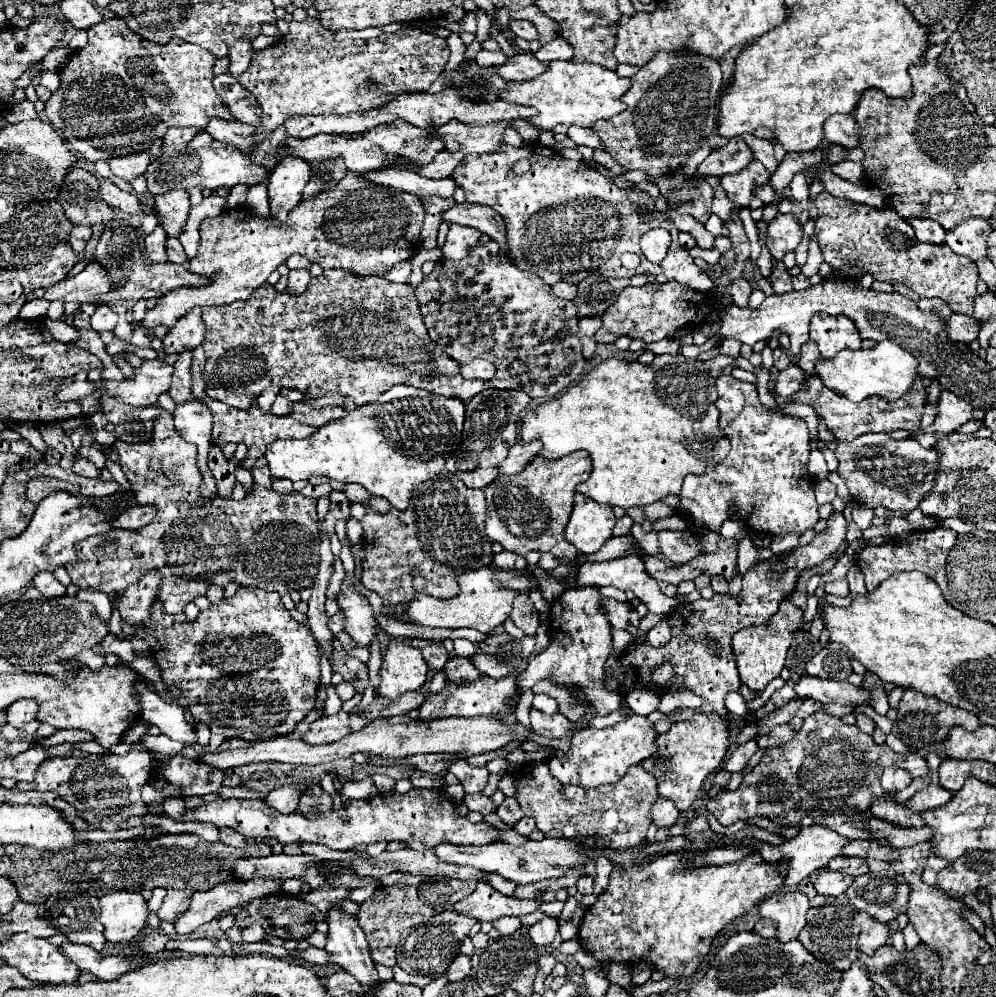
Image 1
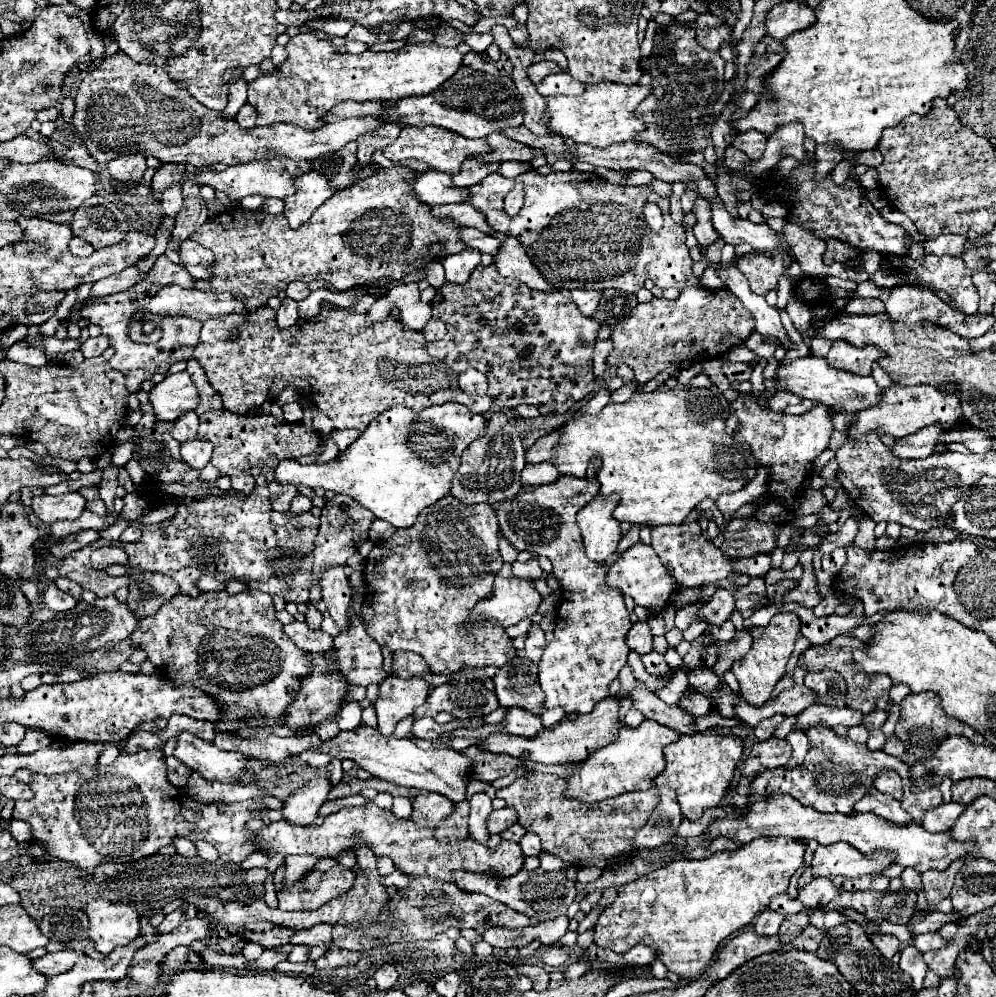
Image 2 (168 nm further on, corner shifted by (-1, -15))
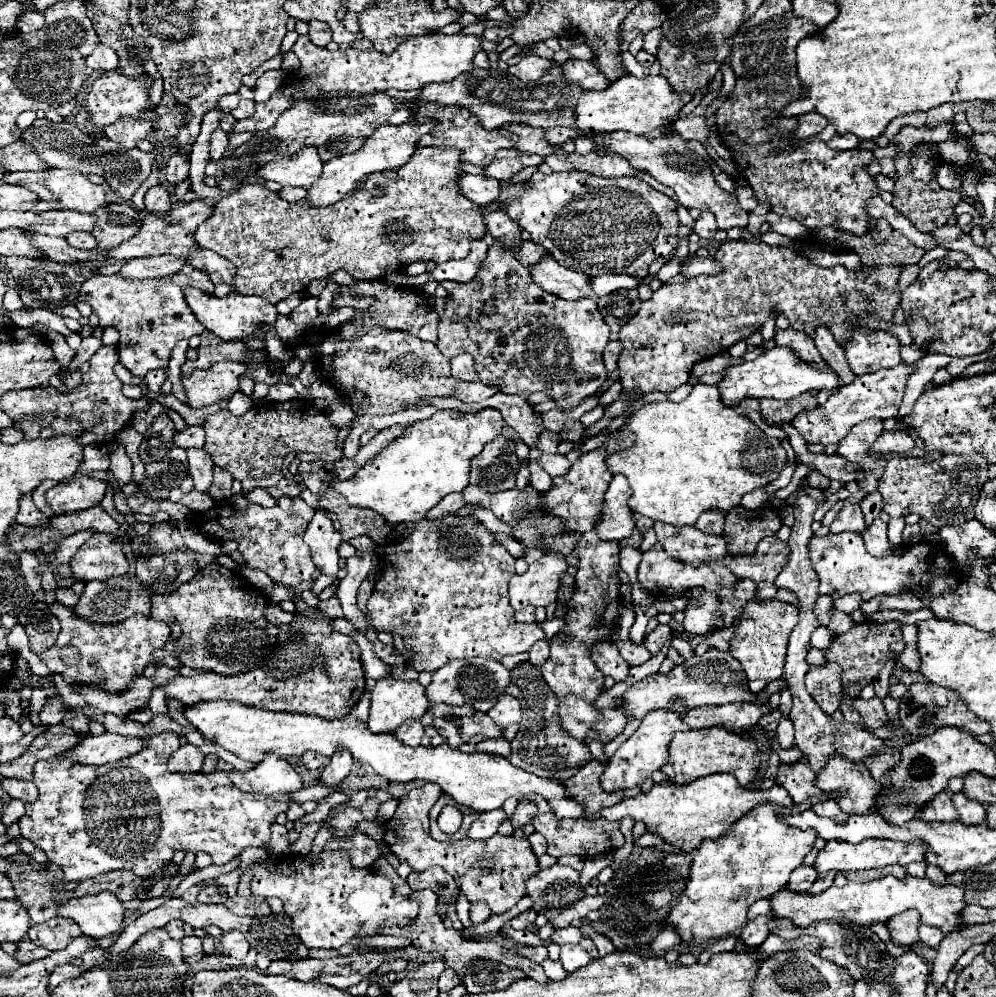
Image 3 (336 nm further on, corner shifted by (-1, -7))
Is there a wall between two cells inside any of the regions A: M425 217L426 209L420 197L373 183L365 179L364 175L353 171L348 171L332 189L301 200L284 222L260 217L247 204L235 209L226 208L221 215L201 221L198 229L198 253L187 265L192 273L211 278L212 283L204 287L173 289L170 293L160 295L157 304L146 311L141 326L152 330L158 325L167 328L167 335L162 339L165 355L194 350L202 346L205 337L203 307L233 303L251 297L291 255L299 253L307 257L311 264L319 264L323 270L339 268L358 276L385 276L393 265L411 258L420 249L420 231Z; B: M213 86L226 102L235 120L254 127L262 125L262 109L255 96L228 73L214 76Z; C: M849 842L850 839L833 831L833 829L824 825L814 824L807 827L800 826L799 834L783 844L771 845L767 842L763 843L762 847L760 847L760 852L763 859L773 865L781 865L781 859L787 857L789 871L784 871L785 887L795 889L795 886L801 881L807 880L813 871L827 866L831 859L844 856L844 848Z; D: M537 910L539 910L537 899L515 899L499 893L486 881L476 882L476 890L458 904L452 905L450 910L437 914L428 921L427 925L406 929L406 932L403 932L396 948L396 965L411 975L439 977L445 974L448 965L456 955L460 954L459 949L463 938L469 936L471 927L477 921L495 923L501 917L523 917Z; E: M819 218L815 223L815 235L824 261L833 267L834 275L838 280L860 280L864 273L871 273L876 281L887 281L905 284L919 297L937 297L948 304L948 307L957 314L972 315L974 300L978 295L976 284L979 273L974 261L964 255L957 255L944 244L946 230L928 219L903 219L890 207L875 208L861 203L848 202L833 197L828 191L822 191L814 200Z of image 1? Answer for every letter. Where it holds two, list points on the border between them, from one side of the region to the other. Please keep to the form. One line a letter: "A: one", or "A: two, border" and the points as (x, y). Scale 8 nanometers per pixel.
A: two, border (201, 308), (199, 306), (190, 307), (167, 328)
B: one
C: one
D: two, border (451, 909), (467, 914), (477, 920)
E: two, border (906, 220), (913, 230), (915, 237), (920, 241), (944, 245)

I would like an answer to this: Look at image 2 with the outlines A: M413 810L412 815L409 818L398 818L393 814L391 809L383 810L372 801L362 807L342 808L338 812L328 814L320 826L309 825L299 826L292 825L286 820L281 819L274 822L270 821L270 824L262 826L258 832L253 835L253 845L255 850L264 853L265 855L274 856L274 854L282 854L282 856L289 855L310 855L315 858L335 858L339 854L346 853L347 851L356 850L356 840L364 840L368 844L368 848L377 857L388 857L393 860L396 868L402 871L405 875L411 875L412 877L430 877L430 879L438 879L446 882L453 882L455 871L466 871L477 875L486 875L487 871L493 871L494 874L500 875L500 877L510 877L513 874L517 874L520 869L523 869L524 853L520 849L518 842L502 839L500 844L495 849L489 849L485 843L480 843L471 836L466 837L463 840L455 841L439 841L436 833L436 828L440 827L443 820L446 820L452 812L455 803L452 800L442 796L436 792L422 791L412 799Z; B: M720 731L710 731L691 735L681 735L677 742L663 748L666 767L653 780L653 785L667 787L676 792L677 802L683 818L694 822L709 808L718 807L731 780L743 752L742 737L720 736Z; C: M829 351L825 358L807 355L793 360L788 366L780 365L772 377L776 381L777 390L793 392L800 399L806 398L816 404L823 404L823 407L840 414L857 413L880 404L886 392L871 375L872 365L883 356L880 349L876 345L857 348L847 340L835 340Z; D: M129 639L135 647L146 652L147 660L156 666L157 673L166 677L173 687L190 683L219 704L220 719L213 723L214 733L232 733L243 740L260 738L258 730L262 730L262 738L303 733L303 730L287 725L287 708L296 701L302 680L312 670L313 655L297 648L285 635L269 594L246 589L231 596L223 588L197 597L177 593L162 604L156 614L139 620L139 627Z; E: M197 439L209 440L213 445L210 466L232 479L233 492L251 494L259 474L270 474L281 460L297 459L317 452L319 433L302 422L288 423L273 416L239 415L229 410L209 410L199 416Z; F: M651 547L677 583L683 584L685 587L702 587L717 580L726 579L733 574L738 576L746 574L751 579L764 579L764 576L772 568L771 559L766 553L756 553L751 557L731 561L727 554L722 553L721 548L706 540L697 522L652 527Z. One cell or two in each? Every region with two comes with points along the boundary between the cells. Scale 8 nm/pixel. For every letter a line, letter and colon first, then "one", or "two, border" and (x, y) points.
A: one
B: one
C: two, border (825, 358), (832, 367), (860, 375), (870, 375)
D: one
E: one
F: one

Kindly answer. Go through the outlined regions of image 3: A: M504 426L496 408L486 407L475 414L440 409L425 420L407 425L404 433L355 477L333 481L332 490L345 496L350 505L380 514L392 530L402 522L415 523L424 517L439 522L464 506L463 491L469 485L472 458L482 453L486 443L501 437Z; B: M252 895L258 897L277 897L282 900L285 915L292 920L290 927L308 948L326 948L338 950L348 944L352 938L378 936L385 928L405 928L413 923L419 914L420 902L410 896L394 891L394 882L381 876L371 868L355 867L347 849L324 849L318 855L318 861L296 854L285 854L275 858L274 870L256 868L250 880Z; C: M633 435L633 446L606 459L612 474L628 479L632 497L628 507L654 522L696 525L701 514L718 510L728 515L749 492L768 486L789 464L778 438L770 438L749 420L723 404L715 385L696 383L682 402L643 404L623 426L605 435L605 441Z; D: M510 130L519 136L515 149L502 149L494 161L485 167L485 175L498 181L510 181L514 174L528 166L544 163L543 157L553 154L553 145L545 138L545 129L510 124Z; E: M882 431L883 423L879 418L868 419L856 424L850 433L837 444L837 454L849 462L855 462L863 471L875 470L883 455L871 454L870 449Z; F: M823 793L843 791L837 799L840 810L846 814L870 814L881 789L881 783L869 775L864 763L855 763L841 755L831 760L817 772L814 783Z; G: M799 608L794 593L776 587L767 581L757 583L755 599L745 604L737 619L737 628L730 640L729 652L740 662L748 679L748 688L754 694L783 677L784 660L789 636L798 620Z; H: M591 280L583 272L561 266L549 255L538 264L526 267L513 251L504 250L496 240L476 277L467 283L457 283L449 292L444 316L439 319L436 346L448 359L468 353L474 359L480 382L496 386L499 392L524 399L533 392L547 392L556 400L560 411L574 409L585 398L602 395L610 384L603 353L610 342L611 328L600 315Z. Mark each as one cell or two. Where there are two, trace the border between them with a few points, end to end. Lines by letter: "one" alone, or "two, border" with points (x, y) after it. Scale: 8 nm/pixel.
A: two, border (462, 493), (452, 492), (445, 495), (426, 514), (427, 516)
B: one
C: one
D: two, border (516, 148), (538, 154), (542, 157)
E: one
F: one
G: two, border (754, 599), (778, 599), (796, 605)
H: two, border (529, 267), (531, 279), (544, 290), (561, 299), (575, 300), (582, 297), (596, 299)

